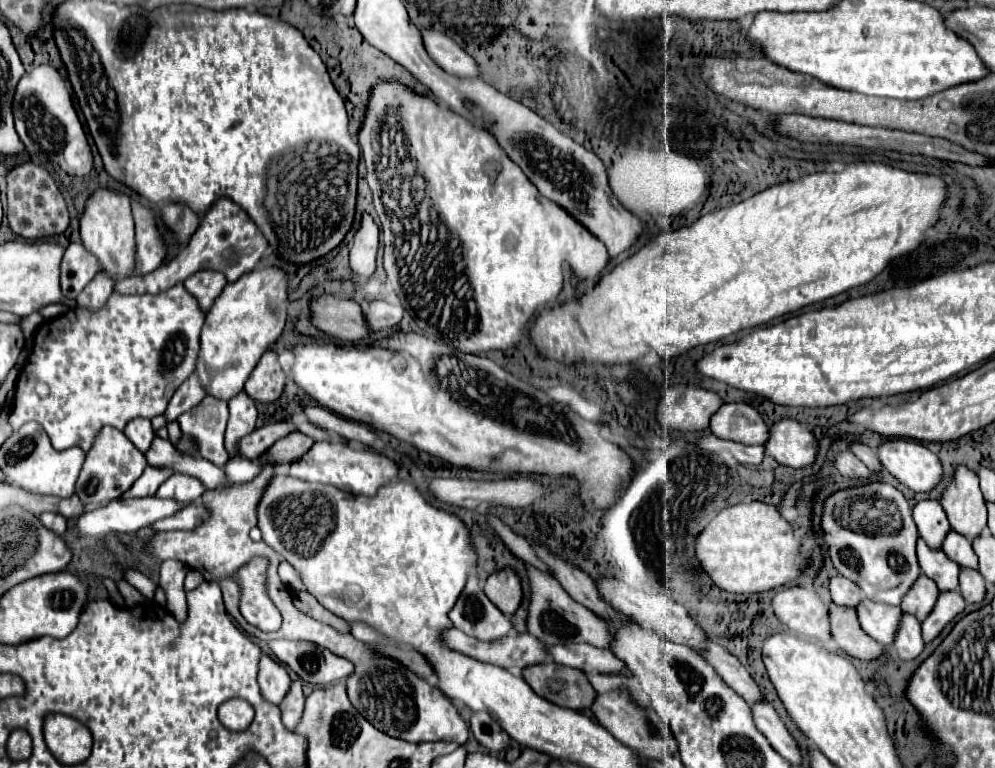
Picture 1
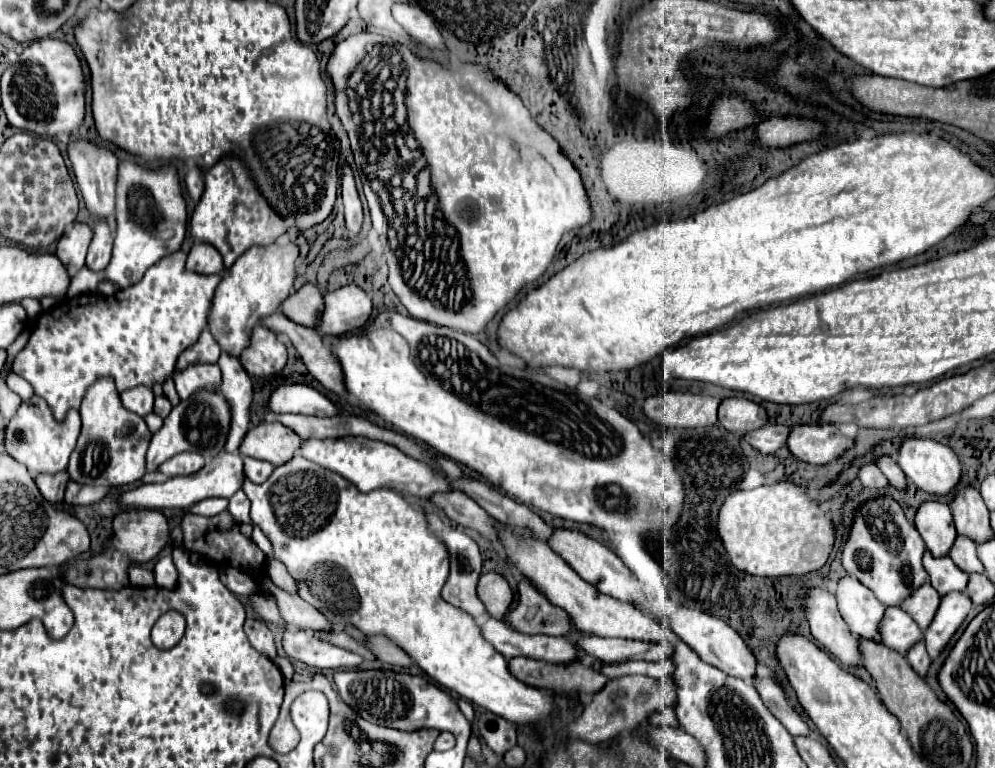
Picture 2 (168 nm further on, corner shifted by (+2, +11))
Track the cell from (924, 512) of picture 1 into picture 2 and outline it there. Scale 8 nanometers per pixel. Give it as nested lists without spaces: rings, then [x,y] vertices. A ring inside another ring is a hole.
[[[924,501],[916,511],[916,529],[922,535],[928,551],[934,557],[948,555],[954,543],[956,529],[952,523],[952,513],[946,503]]]

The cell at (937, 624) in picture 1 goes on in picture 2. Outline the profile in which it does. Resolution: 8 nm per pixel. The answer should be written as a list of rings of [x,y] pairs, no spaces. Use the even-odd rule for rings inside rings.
[[[964,591],[946,593],[940,599],[940,607],[938,607],[932,623],[928,625],[928,629],[924,629],[924,643],[926,643],[930,657],[936,657],[942,651],[942,647],[962,625],[962,621],[970,613],[970,609],[972,609],[972,601]]]

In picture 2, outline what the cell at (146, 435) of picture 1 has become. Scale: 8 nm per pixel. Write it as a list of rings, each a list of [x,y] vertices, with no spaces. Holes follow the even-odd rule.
[[[128,389],[126,393],[120,395],[122,399],[122,405],[124,409],[140,415],[140,417],[146,417],[148,413],[152,413],[154,409],[154,395],[152,395],[152,389]]]

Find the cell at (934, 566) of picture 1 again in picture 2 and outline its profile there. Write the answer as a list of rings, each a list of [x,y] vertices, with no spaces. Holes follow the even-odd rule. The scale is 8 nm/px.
[[[926,551],[924,553],[924,567],[930,575],[932,587],[940,595],[946,595],[950,591],[964,591],[966,589],[968,573],[958,569],[948,555],[946,557],[932,557],[930,551]]]

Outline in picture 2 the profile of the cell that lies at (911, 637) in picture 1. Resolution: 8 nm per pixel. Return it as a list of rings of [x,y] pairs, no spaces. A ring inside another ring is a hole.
[[[918,641],[918,643],[914,643],[914,645],[910,647],[910,651],[906,653],[906,659],[908,659],[908,663],[912,665],[912,669],[918,671],[918,675],[922,675],[922,677],[926,675],[928,665],[930,665],[930,657],[928,657],[926,647],[924,647],[922,641]]]

